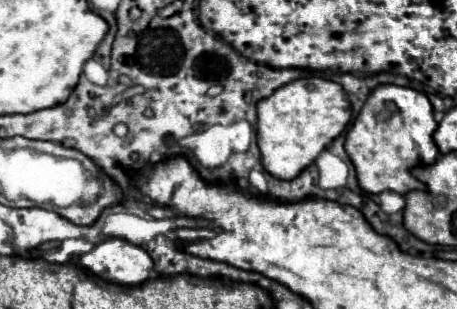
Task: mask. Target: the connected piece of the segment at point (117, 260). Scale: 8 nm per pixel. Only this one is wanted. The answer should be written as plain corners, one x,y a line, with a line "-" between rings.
122,239
94,245
92,251
80,255
80,263
94,275
120,285
140,285
150,279
152,269
146,249

